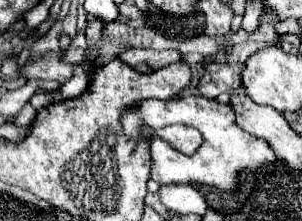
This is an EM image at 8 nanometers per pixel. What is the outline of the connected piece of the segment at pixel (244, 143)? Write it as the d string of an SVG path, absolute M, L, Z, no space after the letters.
M184 96L184 98L172 98L168 102L162 100L144 100L138 104L138 108L126 110L122 114L122 126L128 136L136 136L140 130L140 124L146 124L150 128L162 128L168 124L186 124L196 126L202 134L202 146L192 154L180 154L174 150L168 142L162 138L152 138L150 142L150 154L152 154L152 180L158 184L208 184L216 186L224 192L234 192L238 188L238 174L242 170L256 170L264 164L272 164L276 160L274 150L268 146L266 140L256 138L248 132L244 132L236 124L236 116L232 106L222 104L218 100L208 100L202 96Z

